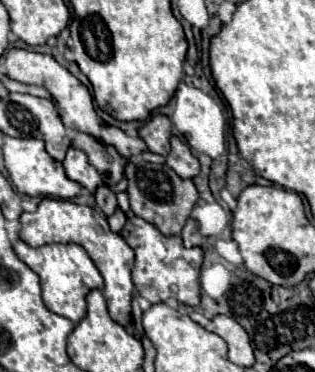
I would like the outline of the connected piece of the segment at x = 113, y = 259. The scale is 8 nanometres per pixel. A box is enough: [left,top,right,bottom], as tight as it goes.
[20,198,134,328]

